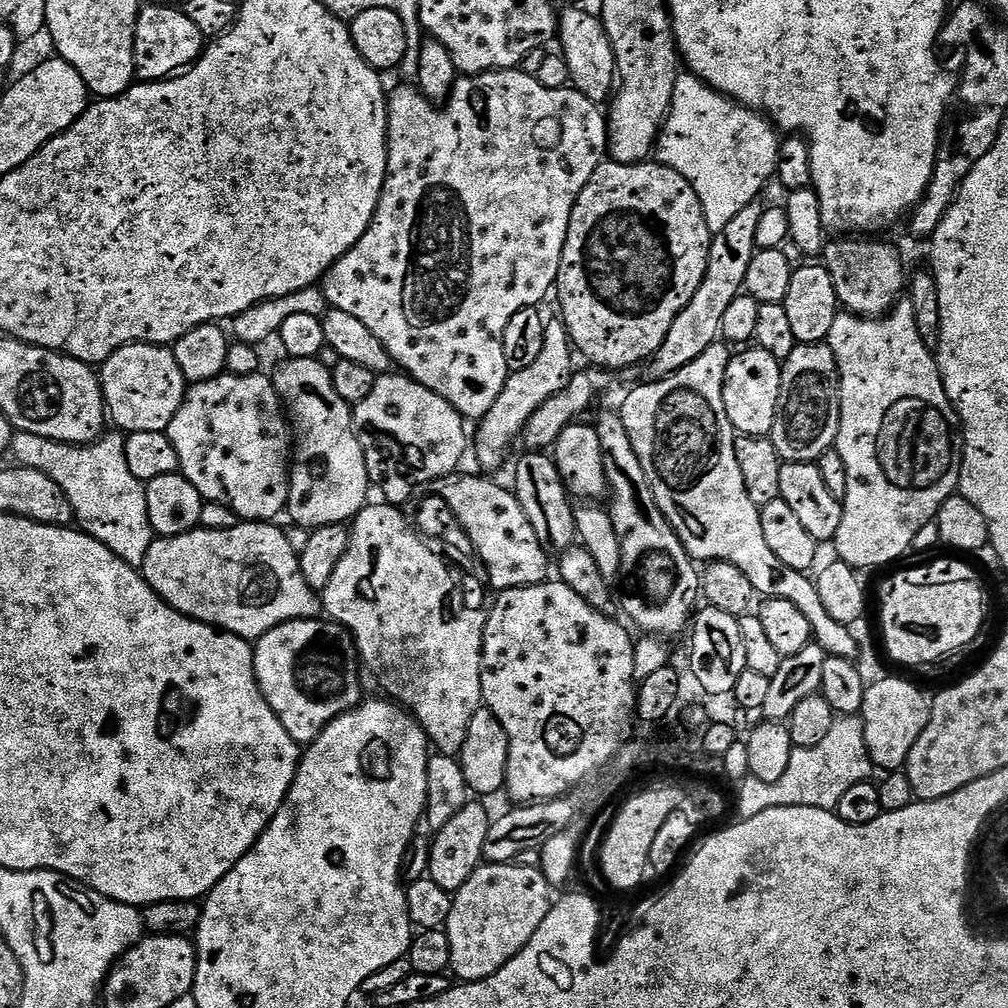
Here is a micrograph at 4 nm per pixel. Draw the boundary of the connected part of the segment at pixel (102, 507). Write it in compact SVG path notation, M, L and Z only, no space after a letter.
M16 432L12 437L10 456L20 463L17 465L21 469L54 478L70 502L79 531L93 536L122 558L122 562L139 569L154 539L146 506L148 489L145 481L134 478L126 462L125 437L115 435L105 434L93 444L63 444L42 438L42 434Z

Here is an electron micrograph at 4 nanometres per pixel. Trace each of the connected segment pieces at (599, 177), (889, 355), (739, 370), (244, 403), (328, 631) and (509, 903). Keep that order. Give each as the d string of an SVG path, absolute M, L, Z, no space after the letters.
M609 159L598 166L586 182L582 194L578 194L578 202L570 214L570 226L566 234L566 246L562 250L562 262L558 270L554 296L560 299L559 319L563 320L568 337L572 340L572 347L577 353L585 356L589 365L605 370L617 370L616 368L628 368L631 364L643 365L652 359L653 354L666 342L666 334L670 334L670 326L674 326L674 318L682 314L686 302L694 298L694 290L702 282L706 274L706 262L708 251L712 241L713 232L706 226L706 218L702 214L702 202L698 202L698 194L694 194L694 186L682 178L674 170L659 162L641 162L639 164L620 164L616 160Z
M904 298L892 308L890 312L877 315L875 318L858 316L847 310L841 311L834 318L834 326L830 326L830 334L827 341L830 350L834 350L834 358L838 362L838 374L840 375L840 425L834 450L842 454L842 462L846 462L846 498L842 501L844 513L842 514L842 526L838 526L838 534L834 541L835 554L855 570L862 568L880 568L883 564L892 564L912 543L916 535L924 527L935 521L938 510L959 489L960 463L964 457L964 438L960 426L960 415L956 407L950 402L950 398L944 389L944 383L940 377L940 366L933 349L922 342L922 334L918 334L918 322L914 322L914 306Z
M755 346L745 347L745 352L737 351L732 357L732 361L726 366L726 378L724 379L724 389L722 390L722 402L726 402L726 418L730 418L732 427L736 429L737 433L742 436L768 436L774 426L774 418L778 410L778 394L780 393L780 370L782 367L781 361L774 358L774 354L766 354L766 350L757 348Z
M263 371L254 374L225 374L215 376L201 384L191 385L184 393L184 401L178 410L178 414L174 414L174 418L168 427L168 437L170 442L174 442L174 450L178 450L178 462L180 463L180 472L194 486L194 490L198 490L198 494L204 497L205 501L210 504L221 504L222 506L230 506L230 510L234 510L234 514L240 516L244 522L272 522L277 518L276 515L283 513L288 506L288 478L290 475L290 461L294 451L294 436L290 431L290 420L286 415L286 409L280 402L280 395L276 393L276 385L271 375L264 376Z
M328 618L291 620L255 641L254 670L262 694L276 711L286 734L307 746L332 720L361 703L361 661L352 633Z
M481 863L479 868L470 874L460 889L451 897L452 909L449 912L449 918L446 925L446 931L450 938L450 962L451 971L456 972L456 980L460 982L471 982L490 978L510 958L514 958L534 938L534 930L542 926L546 914L553 906L553 889L548 883L548 877L544 875L540 868L531 868L525 864L490 864Z

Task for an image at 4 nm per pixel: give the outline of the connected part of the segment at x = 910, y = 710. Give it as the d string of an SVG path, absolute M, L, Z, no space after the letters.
M888 676L885 680L876 680L864 689L864 701L858 713L864 722L864 737L868 747L868 756L877 769L884 768L885 773L899 772L908 760L914 742L926 730L930 700L923 696L908 680L899 680Z

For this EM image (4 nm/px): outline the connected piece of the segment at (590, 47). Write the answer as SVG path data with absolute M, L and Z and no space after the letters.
M568 8L565 12L563 9L558 16L558 48L566 58L566 66L570 66L571 87L595 104L603 105L618 84L616 55L604 21L599 15L592 13L591 16L584 8Z

